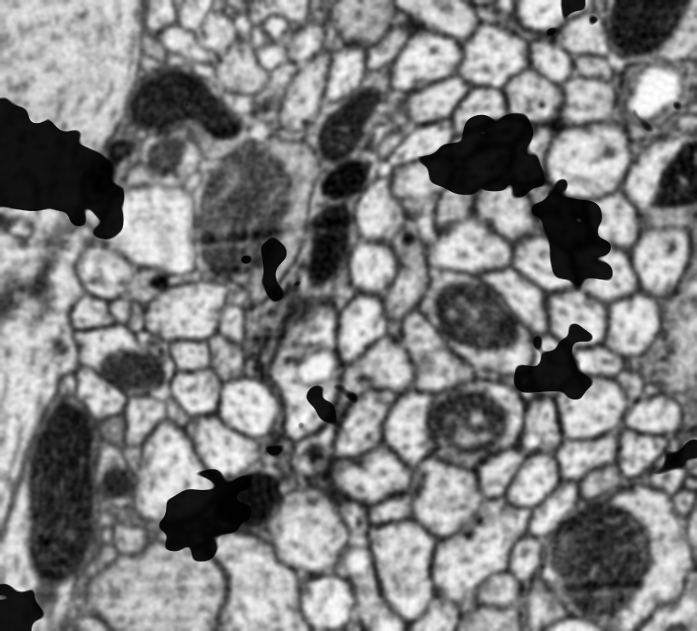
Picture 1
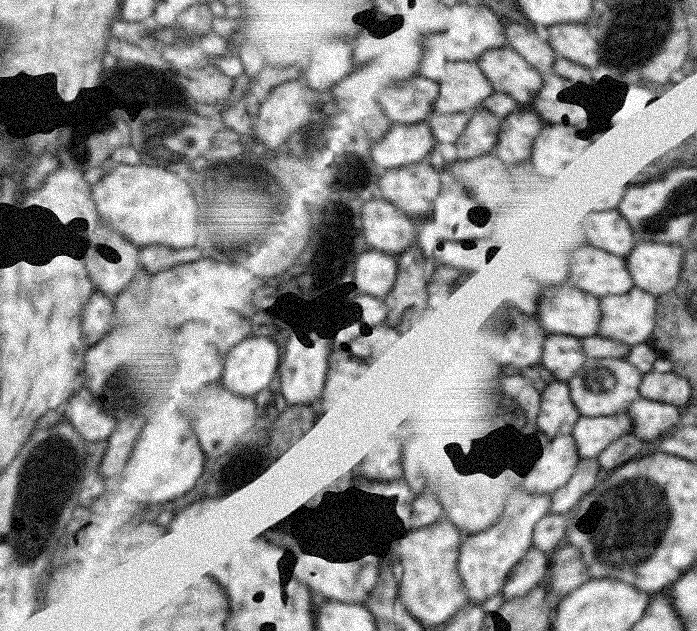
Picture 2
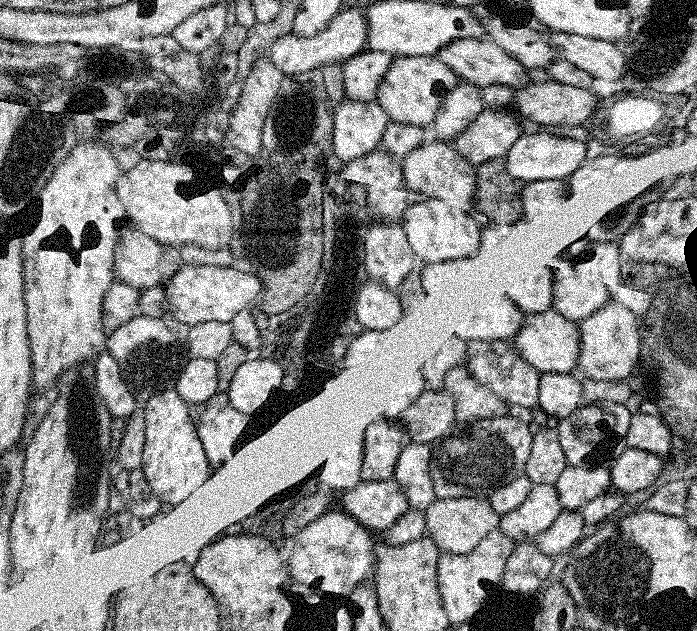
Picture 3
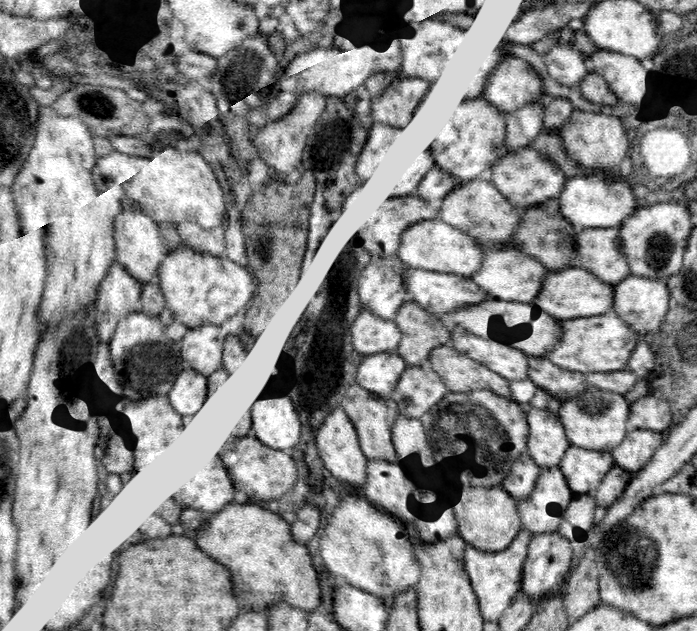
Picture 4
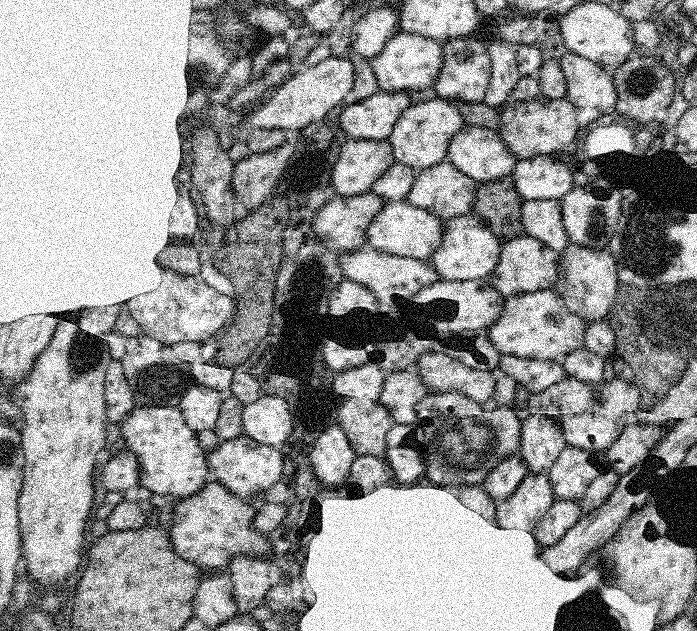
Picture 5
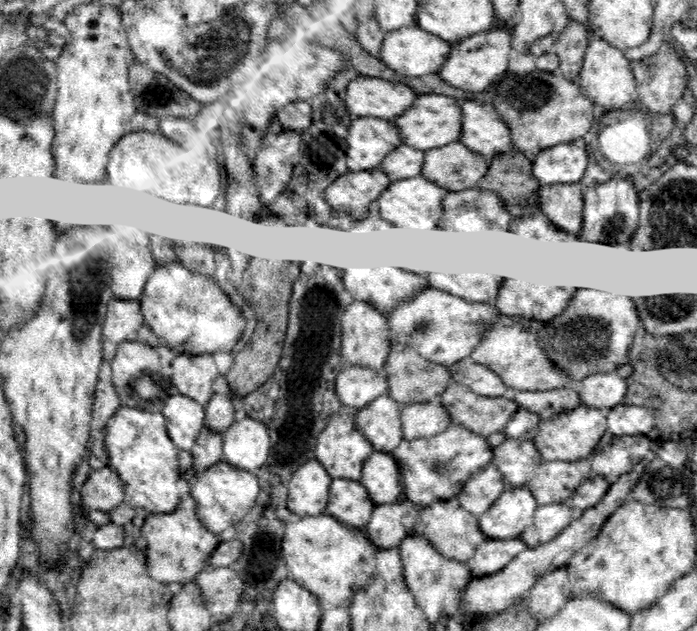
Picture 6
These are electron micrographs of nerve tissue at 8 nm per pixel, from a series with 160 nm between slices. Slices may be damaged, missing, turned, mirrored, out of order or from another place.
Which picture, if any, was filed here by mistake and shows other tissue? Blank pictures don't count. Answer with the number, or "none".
none

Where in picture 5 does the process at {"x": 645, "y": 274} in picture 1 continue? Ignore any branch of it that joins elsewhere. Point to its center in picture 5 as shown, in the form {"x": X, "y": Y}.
{"x": 587, "y": 280}

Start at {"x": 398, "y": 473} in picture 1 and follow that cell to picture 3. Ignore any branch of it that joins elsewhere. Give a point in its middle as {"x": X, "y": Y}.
{"x": 378, "y": 503}

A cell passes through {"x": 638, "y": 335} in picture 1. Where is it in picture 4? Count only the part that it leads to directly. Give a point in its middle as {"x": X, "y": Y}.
{"x": 598, "y": 344}

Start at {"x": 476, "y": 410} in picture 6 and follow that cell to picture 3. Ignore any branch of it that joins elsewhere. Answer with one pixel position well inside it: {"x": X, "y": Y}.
{"x": 473, "y": 403}

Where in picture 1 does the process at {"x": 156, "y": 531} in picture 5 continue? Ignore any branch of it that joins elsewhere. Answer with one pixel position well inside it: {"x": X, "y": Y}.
{"x": 165, "y": 599}

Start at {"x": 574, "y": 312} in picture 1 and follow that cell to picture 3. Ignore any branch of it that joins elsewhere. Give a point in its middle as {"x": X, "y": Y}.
{"x": 549, "y": 342}

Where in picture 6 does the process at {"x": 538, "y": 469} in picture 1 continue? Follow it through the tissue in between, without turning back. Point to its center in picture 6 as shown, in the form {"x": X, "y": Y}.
{"x": 514, "y": 513}

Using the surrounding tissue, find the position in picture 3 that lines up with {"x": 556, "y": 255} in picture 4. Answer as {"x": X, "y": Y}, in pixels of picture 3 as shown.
{"x": 493, "y": 210}

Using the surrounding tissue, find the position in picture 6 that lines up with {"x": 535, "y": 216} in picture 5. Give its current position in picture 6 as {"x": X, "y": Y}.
{"x": 562, "y": 200}

